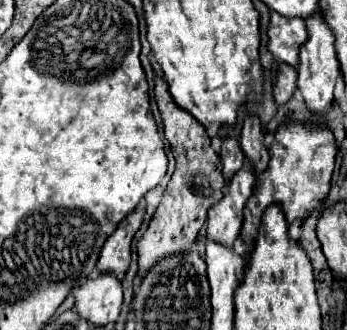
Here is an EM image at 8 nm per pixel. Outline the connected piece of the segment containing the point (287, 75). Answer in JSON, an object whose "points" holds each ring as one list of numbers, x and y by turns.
{"points":[[279,62,277,68,277,82,273,86,273,98,277,104,287,104,297,88,297,72,293,66]]}

